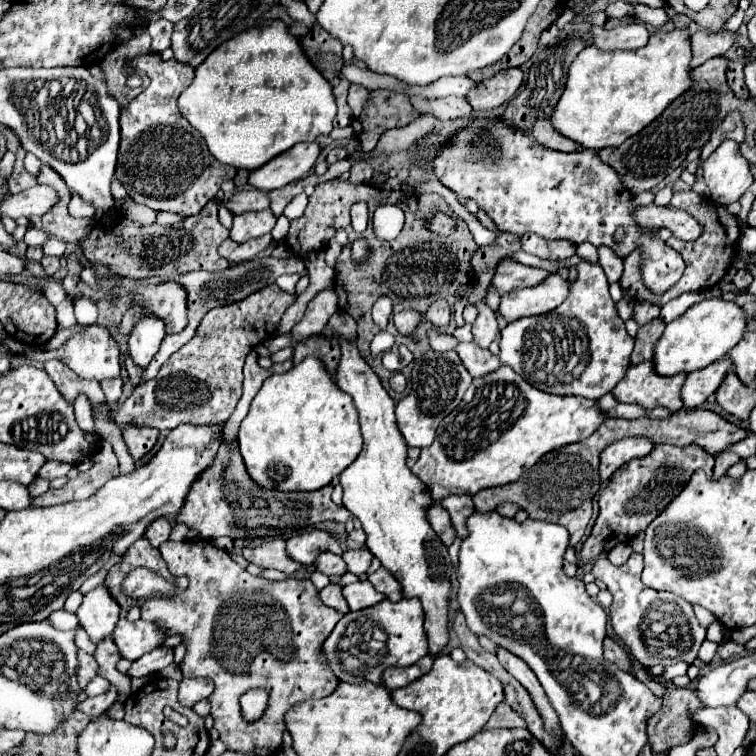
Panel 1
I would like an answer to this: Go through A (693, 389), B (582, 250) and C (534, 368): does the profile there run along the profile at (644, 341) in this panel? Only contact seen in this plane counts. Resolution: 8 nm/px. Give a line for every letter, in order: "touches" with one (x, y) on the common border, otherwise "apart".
A: apart
B: apart
C: touches (632, 351)

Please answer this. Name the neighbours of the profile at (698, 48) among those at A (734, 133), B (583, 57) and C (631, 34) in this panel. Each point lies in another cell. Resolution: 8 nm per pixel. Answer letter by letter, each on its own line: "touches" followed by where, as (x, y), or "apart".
A: apart
B: touches (690, 53)
C: apart

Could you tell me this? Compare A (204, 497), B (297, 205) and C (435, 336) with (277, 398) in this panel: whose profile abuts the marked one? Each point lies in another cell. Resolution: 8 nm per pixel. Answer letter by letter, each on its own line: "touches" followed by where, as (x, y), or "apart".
A: touches (269, 488)
B: apart
C: apart

